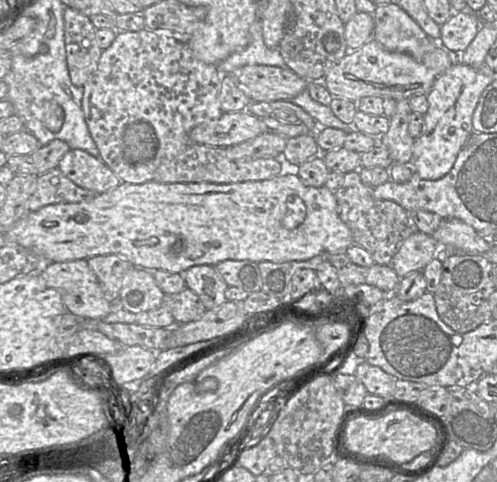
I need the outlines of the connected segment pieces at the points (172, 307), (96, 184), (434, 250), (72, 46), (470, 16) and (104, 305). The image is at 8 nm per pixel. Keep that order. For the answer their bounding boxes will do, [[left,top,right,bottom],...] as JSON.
[[162,287,206,323],[58,149,121,194],[390,230,450,278],[63,7,102,87],[440,11,481,54],[39,259,113,319]]

